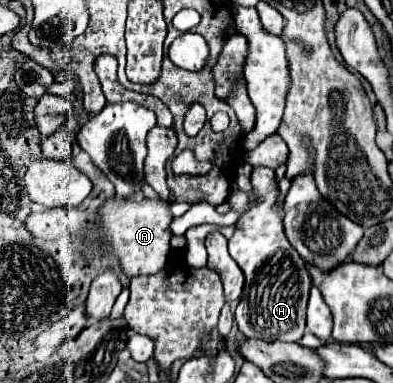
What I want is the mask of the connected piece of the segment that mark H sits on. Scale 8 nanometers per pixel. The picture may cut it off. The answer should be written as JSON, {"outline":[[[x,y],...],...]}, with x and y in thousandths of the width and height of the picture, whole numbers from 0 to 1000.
{"outline":[[[674,433],[644,439],[639,480],[659,533],[634,538],[644,512],[623,501],[588,501],[583,512],[583,533],[598,548],[623,548],[603,580],[603,606],[583,621],[583,663],[623,715],[623,752],[598,804],[598,841],[623,883],[664,883],[674,893],[756,893],[776,867],[776,804],[791,726],[776,684],[725,621],[715,554],[695,548],[710,507],[710,491],[700,486],[700,444]]]}

